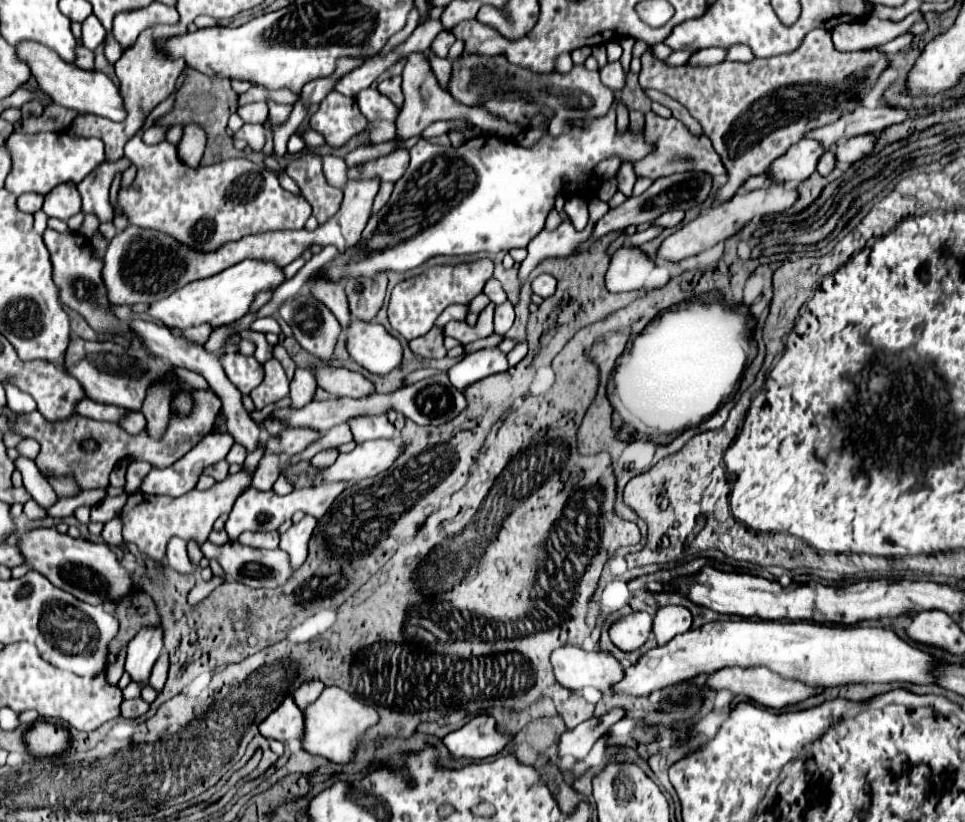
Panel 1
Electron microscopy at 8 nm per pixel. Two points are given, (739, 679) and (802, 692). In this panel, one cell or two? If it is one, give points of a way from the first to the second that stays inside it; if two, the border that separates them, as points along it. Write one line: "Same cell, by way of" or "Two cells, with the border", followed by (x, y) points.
Same cell, by way of (769, 696)

